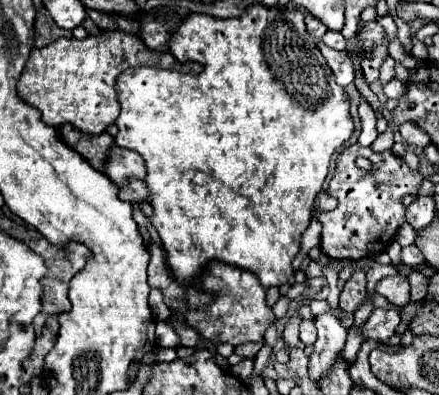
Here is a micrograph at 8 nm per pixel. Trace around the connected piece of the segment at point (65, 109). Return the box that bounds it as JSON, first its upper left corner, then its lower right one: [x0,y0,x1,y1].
[17,30,201,134]

